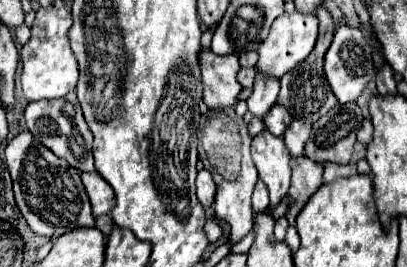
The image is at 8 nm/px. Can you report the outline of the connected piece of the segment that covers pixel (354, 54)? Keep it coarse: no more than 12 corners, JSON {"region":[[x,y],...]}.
{"region":[[340,24],[326,80],[340,104],[356,102],[376,66],[360,28]]}

